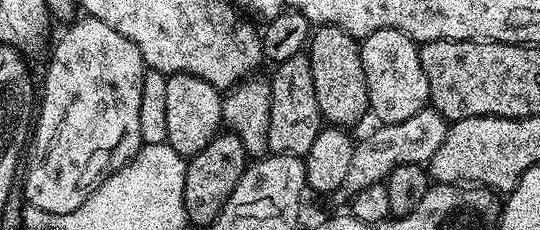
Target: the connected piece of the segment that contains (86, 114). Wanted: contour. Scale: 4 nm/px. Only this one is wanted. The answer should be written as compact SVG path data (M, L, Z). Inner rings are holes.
M89 16L80 18L67 25L71 26L59 36L50 54L46 79L40 82L40 105L36 110L28 153L24 158L26 179L20 182L25 201L49 214L67 214L80 208L95 183L111 167L125 166L144 145L142 89L146 86L148 67L140 56L140 48L136 48L128 36L120 36L116 28L108 28L108 24L100 19Z

